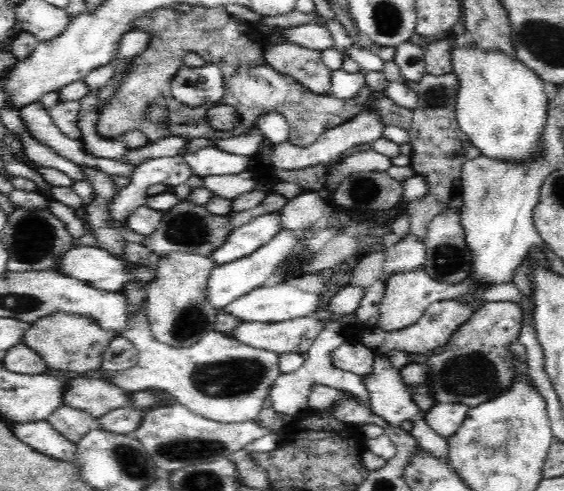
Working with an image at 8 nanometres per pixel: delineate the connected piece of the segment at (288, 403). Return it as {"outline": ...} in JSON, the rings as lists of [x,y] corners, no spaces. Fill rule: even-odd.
{"outline":[[[342,325],[325,326],[305,354],[306,360],[304,364],[297,371],[280,374],[276,378],[274,387],[272,387],[272,391],[270,391],[270,399],[273,401],[272,407],[278,413],[285,413],[286,415],[292,415],[294,417],[301,417],[306,414],[308,410],[308,397],[314,385],[328,385],[328,387],[334,387],[335,389],[354,394],[364,406],[371,410],[370,393],[365,387],[365,381],[363,381],[364,376],[342,371],[342,369],[338,369],[338,367],[335,367],[334,363],[332,363],[332,353],[350,338],[346,335],[346,331],[342,328]]]}

